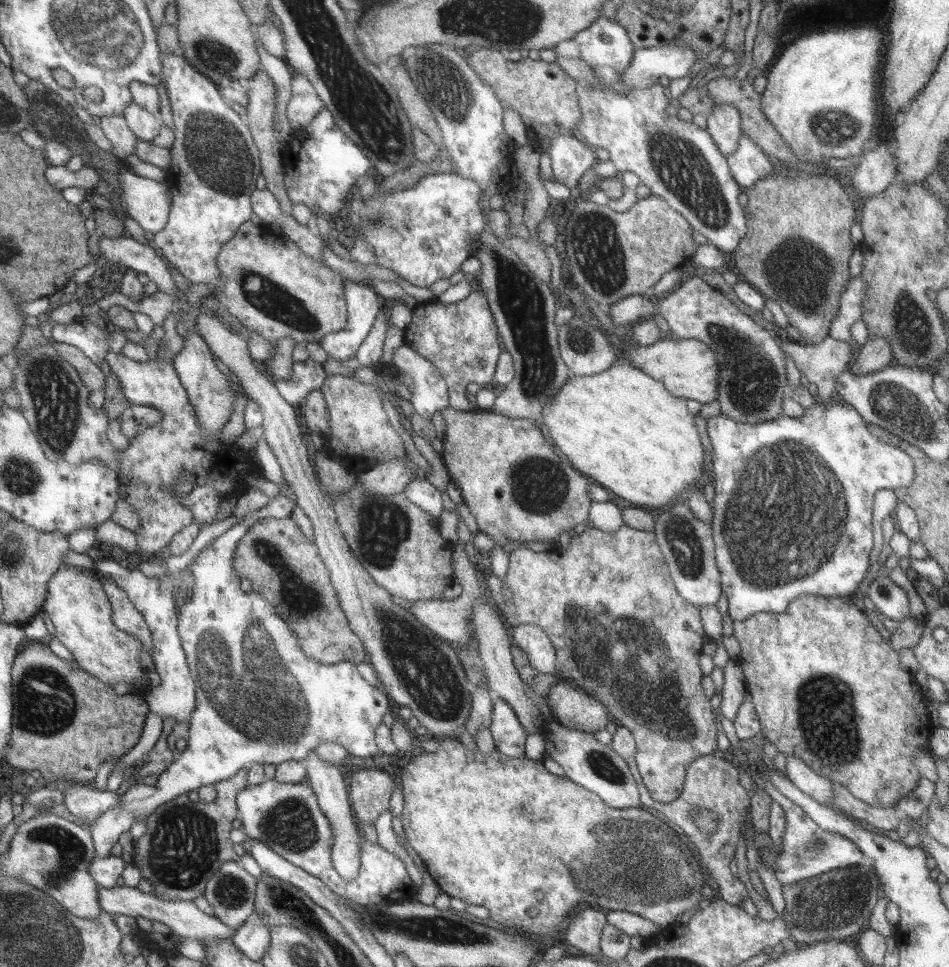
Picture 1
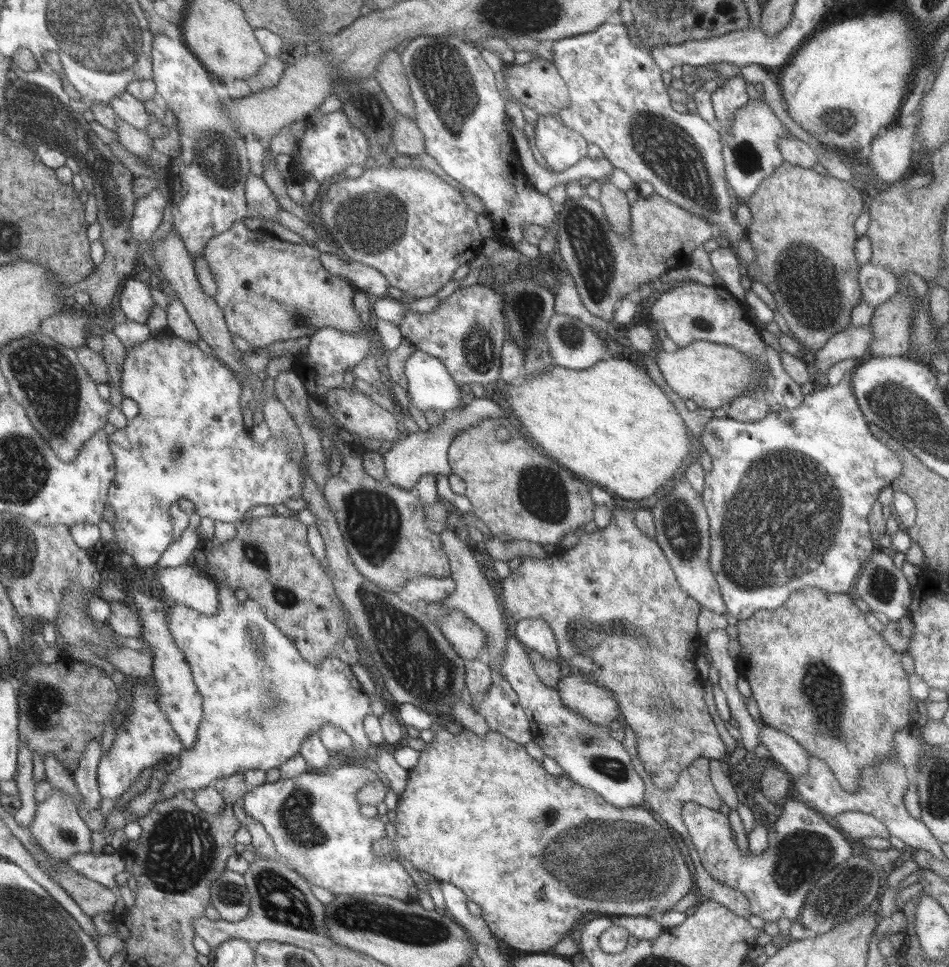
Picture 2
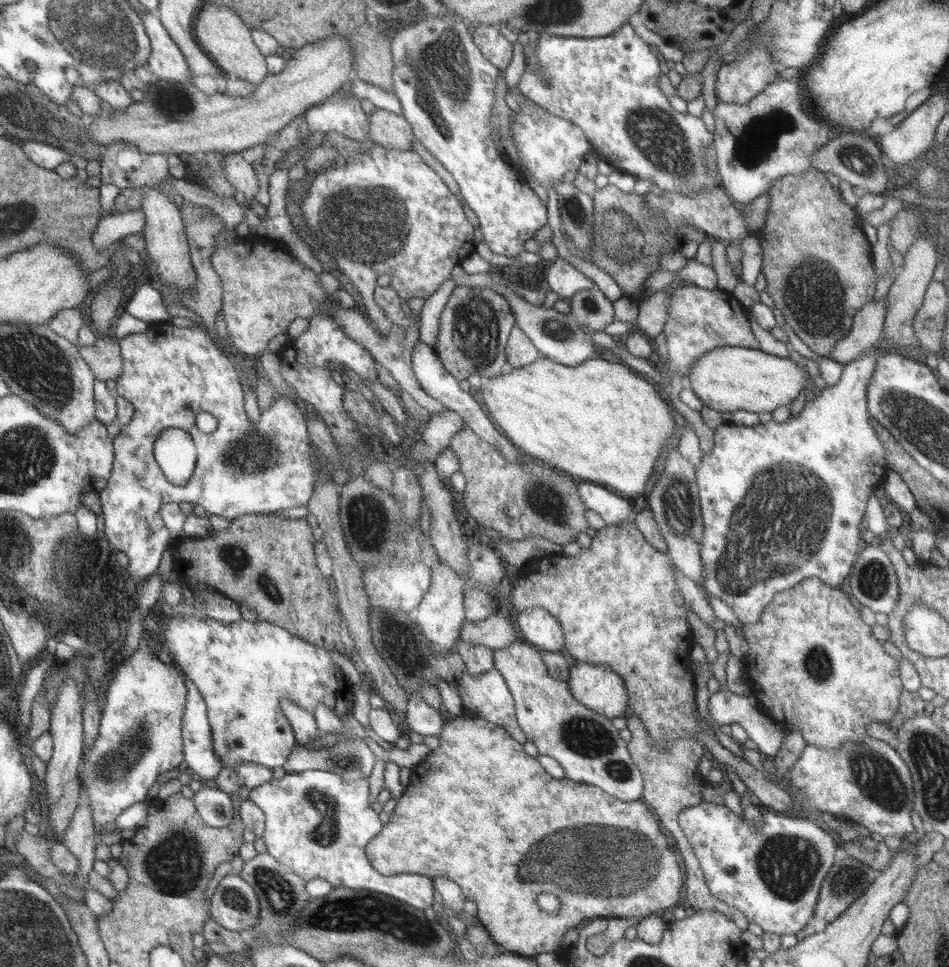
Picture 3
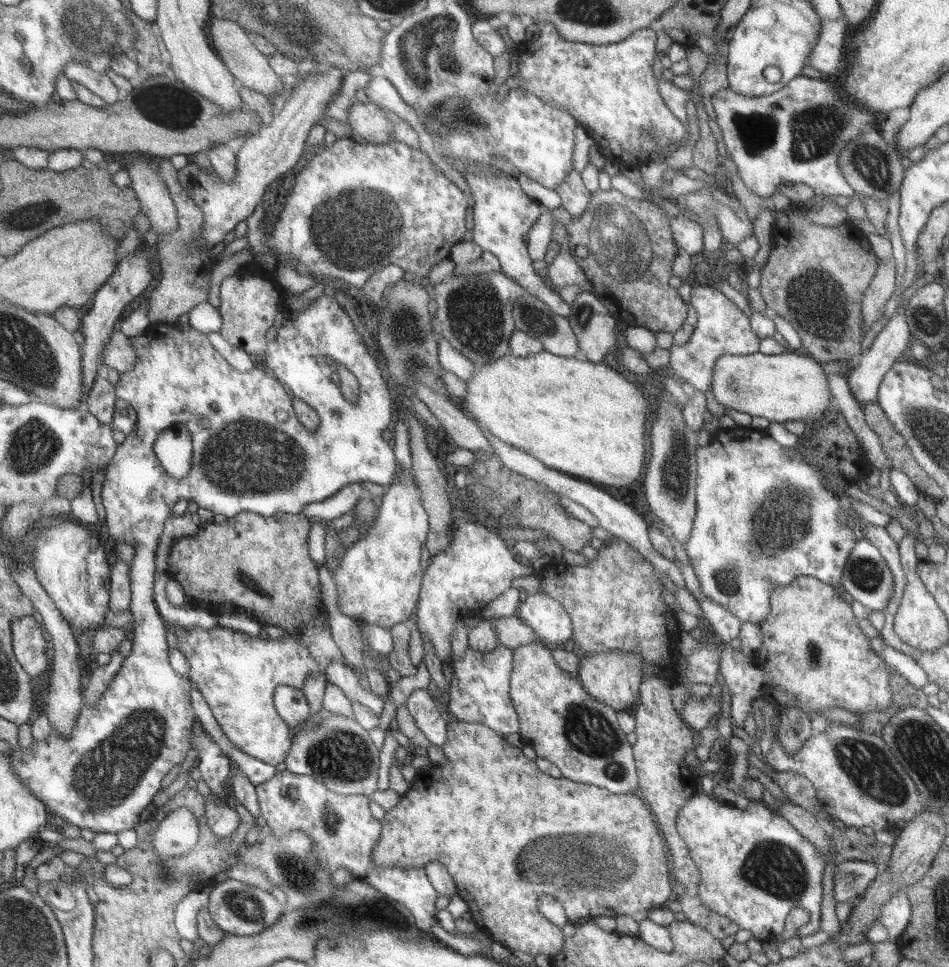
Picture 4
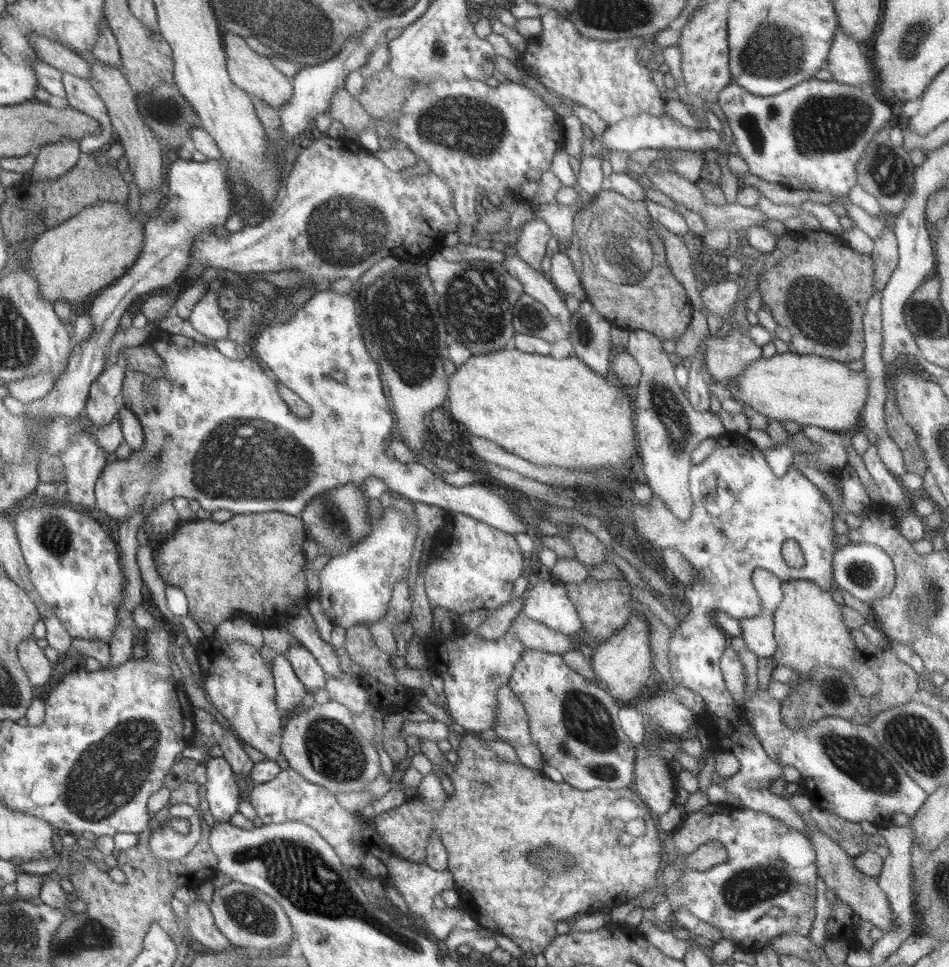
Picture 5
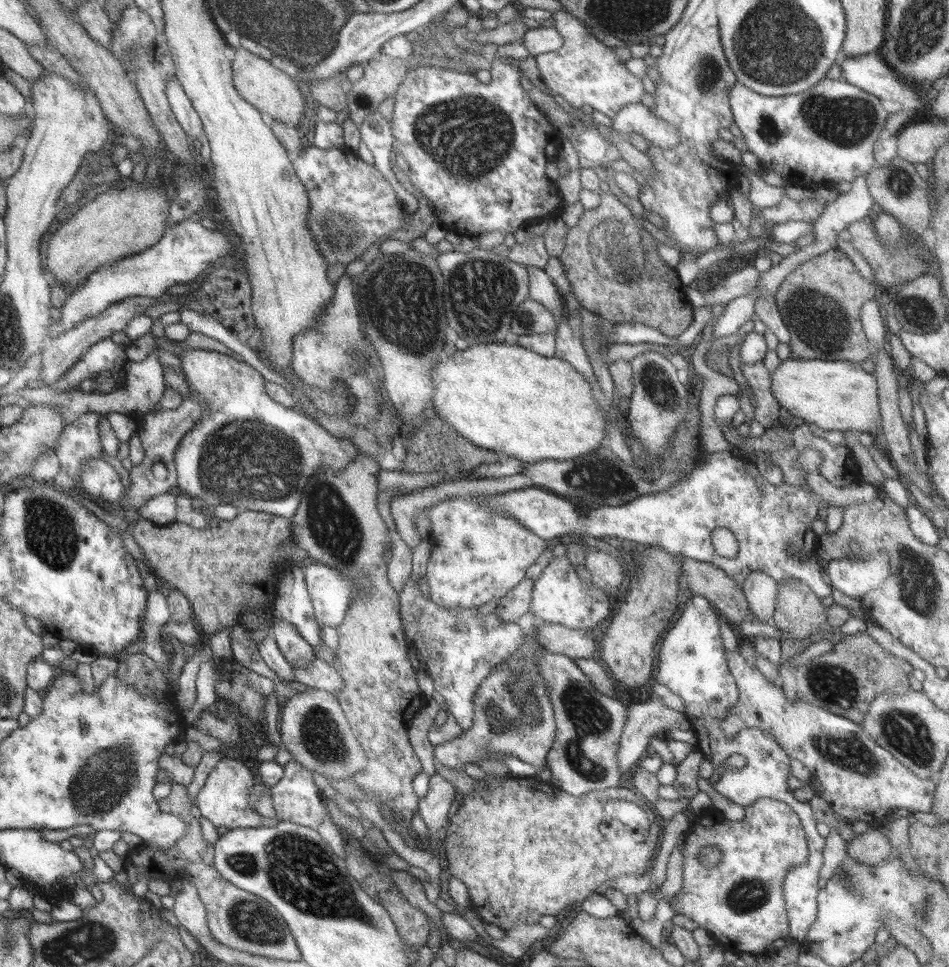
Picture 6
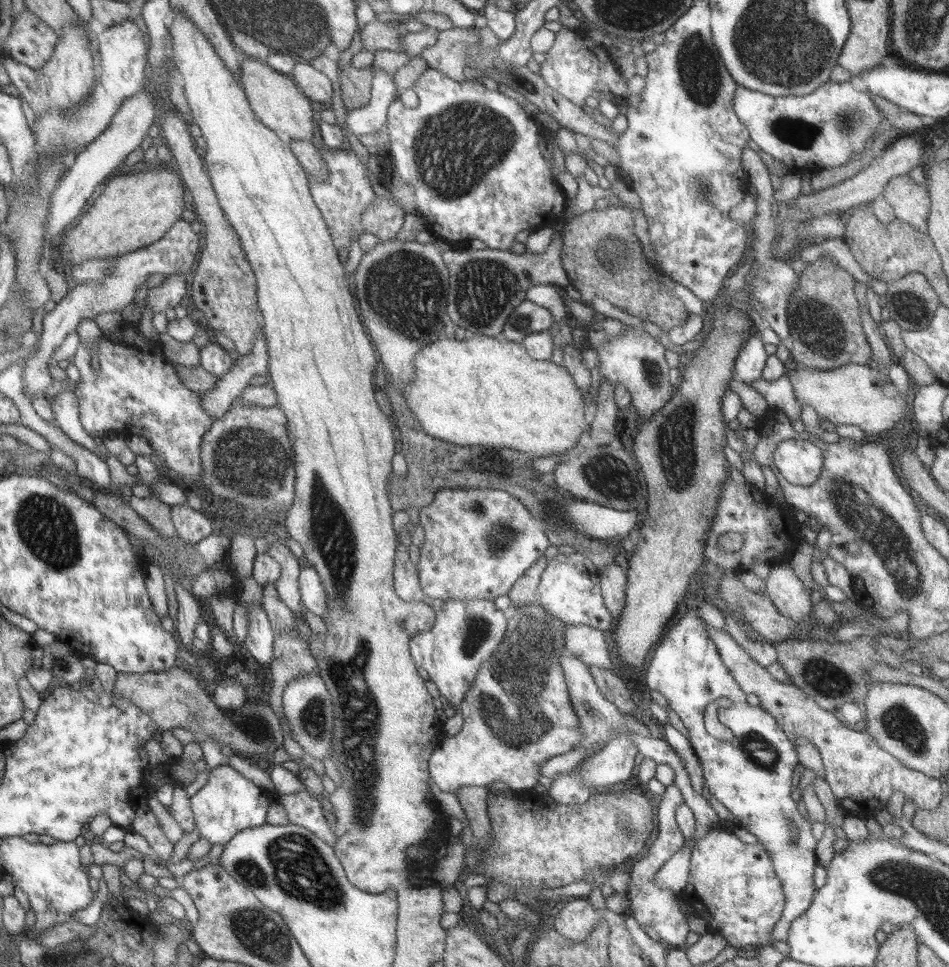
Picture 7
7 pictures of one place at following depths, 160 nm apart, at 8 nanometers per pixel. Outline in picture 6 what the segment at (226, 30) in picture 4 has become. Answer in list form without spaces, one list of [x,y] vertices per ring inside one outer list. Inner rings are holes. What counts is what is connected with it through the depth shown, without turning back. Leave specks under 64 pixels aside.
[[[242,46],[234,50],[233,59],[235,60],[235,87],[238,91],[267,119],[272,118],[299,128],[298,120],[304,110],[304,98],[302,98],[302,92],[298,90],[298,82],[290,78],[283,69],[276,68],[271,61],[256,56]]]

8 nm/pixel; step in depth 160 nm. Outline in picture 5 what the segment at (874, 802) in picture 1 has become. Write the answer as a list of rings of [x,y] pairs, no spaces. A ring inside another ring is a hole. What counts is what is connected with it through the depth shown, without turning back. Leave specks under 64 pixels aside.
[[[807,580],[782,582],[782,602],[774,611],[774,636],[777,642],[772,655],[776,664],[793,668],[795,680],[807,680],[816,666],[843,668],[852,675],[857,692],[870,698],[881,687],[880,677],[868,666],[858,661],[857,647],[842,620],[841,605],[834,601],[832,591],[824,592],[820,586]]]

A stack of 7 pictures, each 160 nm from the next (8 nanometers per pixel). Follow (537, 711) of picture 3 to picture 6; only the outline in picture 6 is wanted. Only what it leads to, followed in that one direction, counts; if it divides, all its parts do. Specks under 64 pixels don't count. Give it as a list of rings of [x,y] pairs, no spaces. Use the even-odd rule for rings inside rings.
[[[544,650],[539,660],[539,672],[542,672],[543,683],[547,685],[547,692],[550,692],[552,703],[554,703],[557,733],[555,744],[547,754],[546,768],[550,770],[554,779],[558,780],[558,788],[571,793],[572,796],[583,796],[588,792],[618,787],[621,770],[616,753],[619,749],[622,728],[626,724],[628,706],[619,699],[612,699],[607,694],[601,693],[571,657]]]

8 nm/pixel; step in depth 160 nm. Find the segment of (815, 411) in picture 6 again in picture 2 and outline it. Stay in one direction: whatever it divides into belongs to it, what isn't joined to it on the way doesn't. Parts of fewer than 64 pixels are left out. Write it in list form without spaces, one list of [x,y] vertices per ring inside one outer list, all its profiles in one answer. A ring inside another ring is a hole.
[[[698,341],[676,352],[658,348],[654,355],[666,384],[683,399],[694,400],[699,407],[716,410],[732,404],[739,396],[767,386],[772,371],[764,359],[751,360],[736,349],[710,342]]]

